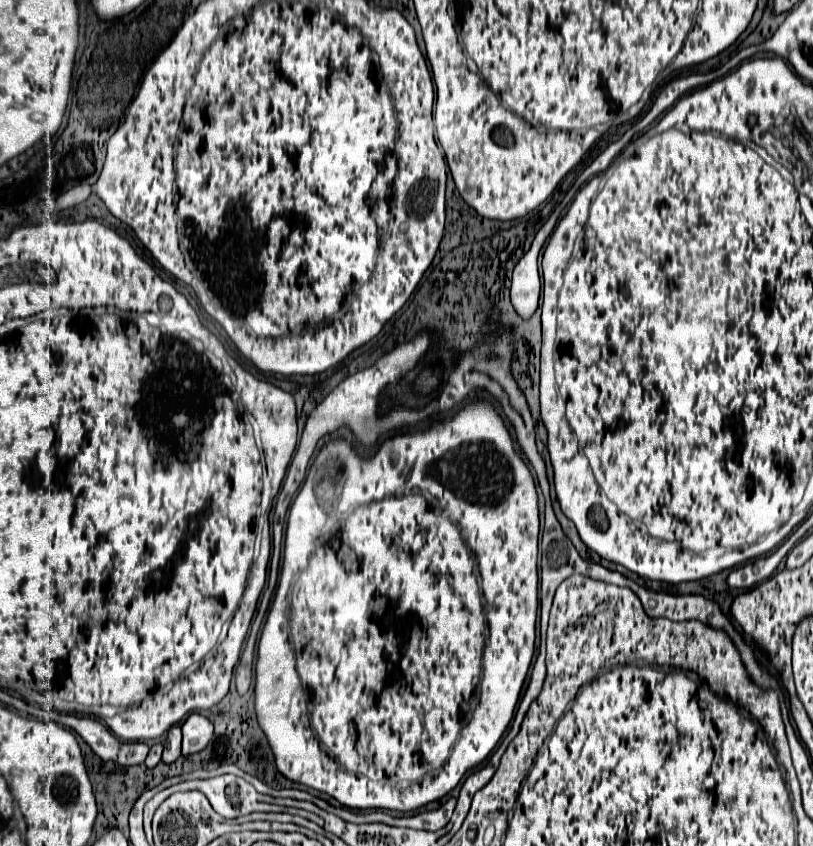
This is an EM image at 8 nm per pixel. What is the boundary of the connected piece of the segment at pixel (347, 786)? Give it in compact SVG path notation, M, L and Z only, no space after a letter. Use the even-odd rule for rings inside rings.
M469 400L459 412L455 412L453 416L445 418L445 420L439 420L439 422L433 422L427 430L421 430L421 432L407 432L407 434L397 434L397 436L391 436L387 438L379 450L375 452L374 456L363 457L361 456L356 447L353 444L347 444L344 440L336 440L336 442L329 444L327 448L323 448L315 460L313 460L313 466L311 466L311 472L305 480L305 484L301 486L299 494L295 496L291 508L289 508L289 518L287 518L287 530L285 530L285 550L283 550L283 568L281 568L281 576L279 576L279 586L275 590L275 596L273 596L273 602L271 602L271 608L267 612L267 620L261 628L261 638L259 638L259 644L257 644L257 662L255 662L255 714L257 714L257 722L259 722L259 728L263 730L263 734L267 736L267 742L273 750L273 756L275 756L275 766L277 770L291 782L297 782L297 784L305 784L317 792L325 792L329 796L333 796L341 806L345 808L351 808L351 810L391 810L391 812L413 812L429 802L435 802L435 800L441 800L445 794L449 794L459 782L461 778L475 766L479 766L489 754L491 750L497 746L497 742L501 740L503 732L507 730L509 722L511 722L508 733L504 736L497 749L493 752L488 760L491 762L491 758L495 754L499 754L497 760L501 760L502 755L506 751L509 743L516 737L520 730L520 725L525 714L521 714L521 700L519 702L519 694L521 694L521 688L525 684L525 678L527 678L527 672L529 672L529 666L531 666L531 660L533 660L533 652L535 652L535 622L537 622L537 612L539 608L538 600L538 589L539 589L539 577L537 570L537 544L539 544L539 532L540 532L540 520L539 520L539 498L537 498L537 486L535 486L535 480L533 480L533 474L529 472L525 460L521 458L519 450L515 448L515 442L509 434L509 428L507 424L503 422L501 414L495 410L495 406L489 402L489 400ZM331 466L337 466L341 472L345 470L345 484L343 484L343 490L341 492L340 500L338 503L339 512L345 512L343 514L343 524L339 524L337 532L333 536L329 536L323 544L319 540L319 534L321 534L321 528L323 524L327 522L327 512L319 506L317 502L317 496L315 496L315 480L321 478L321 476L329 476L333 474L335 468Z

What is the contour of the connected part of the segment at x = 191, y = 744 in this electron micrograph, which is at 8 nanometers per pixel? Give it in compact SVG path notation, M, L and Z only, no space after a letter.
M199 712L189 714L189 718L183 722L181 728L183 728L183 748L181 748L183 756L201 752L213 738L213 724Z

